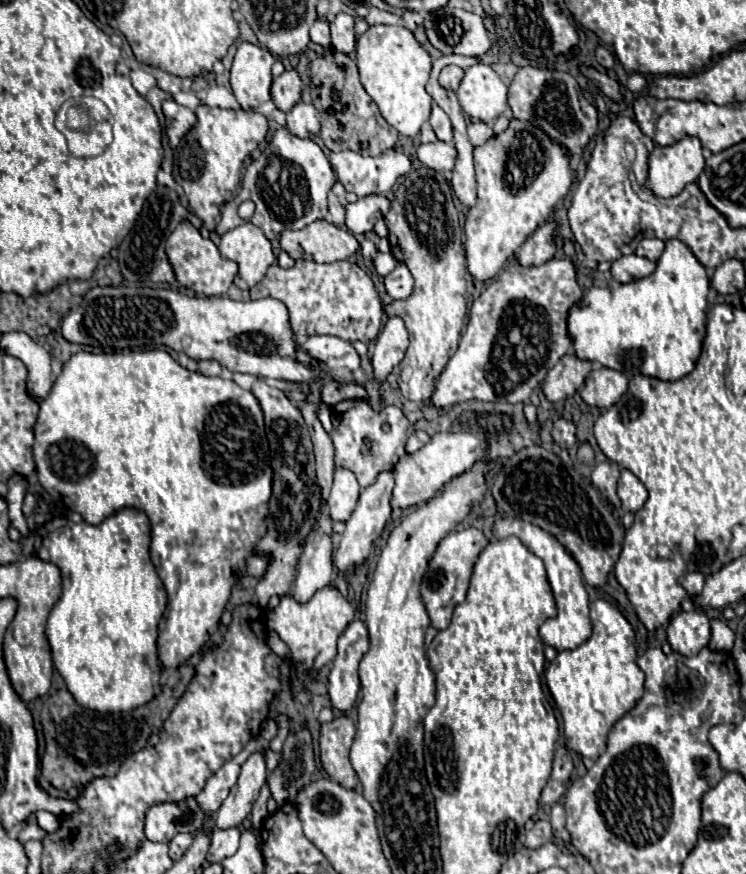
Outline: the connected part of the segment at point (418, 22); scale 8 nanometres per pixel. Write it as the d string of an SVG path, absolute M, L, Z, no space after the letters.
M406 10L404 14L402 14L402 18L404 18L404 26L408 28L408 30L416 30L416 28L420 28L422 26L422 22L424 22L424 18L420 16L420 14L416 14L416 12L410 12L410 10Z

